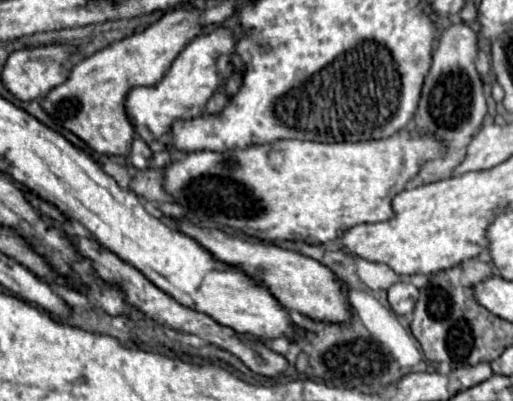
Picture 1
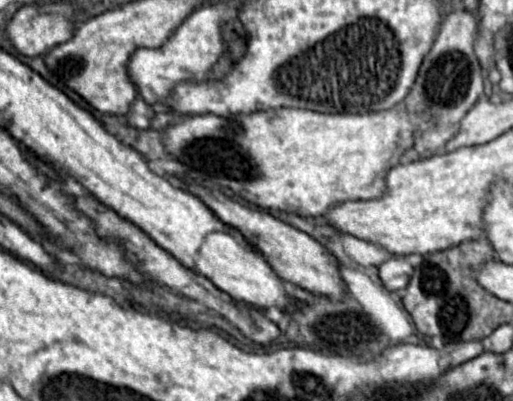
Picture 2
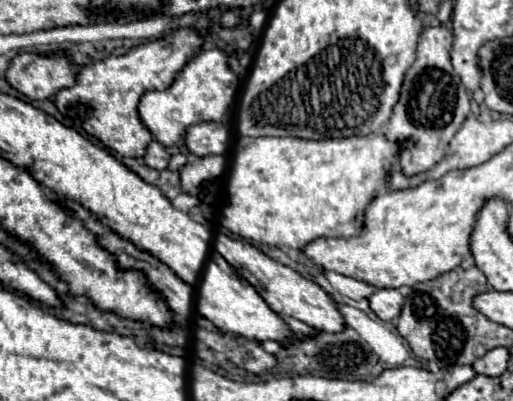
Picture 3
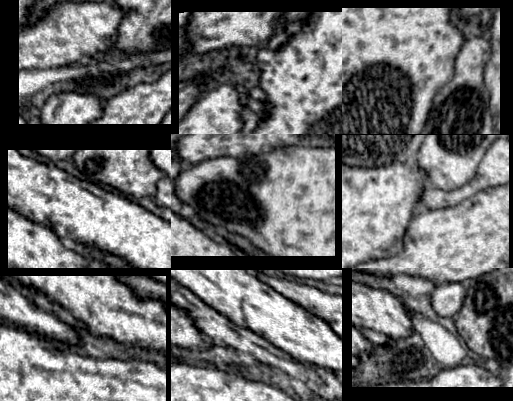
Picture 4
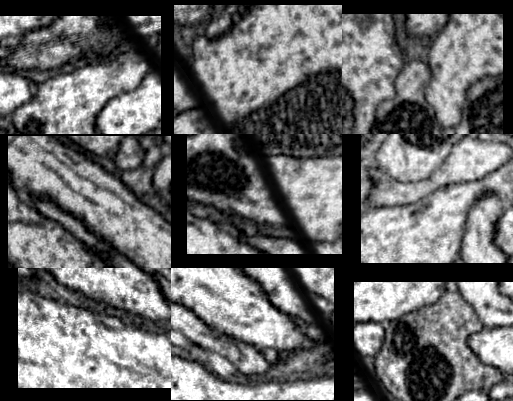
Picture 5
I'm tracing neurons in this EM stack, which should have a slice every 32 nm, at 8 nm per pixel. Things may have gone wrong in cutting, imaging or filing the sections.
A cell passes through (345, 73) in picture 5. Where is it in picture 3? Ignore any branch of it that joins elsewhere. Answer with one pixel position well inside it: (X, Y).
(320, 50)

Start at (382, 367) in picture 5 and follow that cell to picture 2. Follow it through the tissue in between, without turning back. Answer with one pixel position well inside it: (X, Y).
(444, 297)

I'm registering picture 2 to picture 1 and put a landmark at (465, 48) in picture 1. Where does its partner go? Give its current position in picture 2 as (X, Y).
(466, 36)

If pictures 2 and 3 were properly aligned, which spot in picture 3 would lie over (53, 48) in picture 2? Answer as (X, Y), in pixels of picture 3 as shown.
(63, 91)

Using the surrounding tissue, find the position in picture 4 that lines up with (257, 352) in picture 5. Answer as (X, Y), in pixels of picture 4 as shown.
(335, 376)

